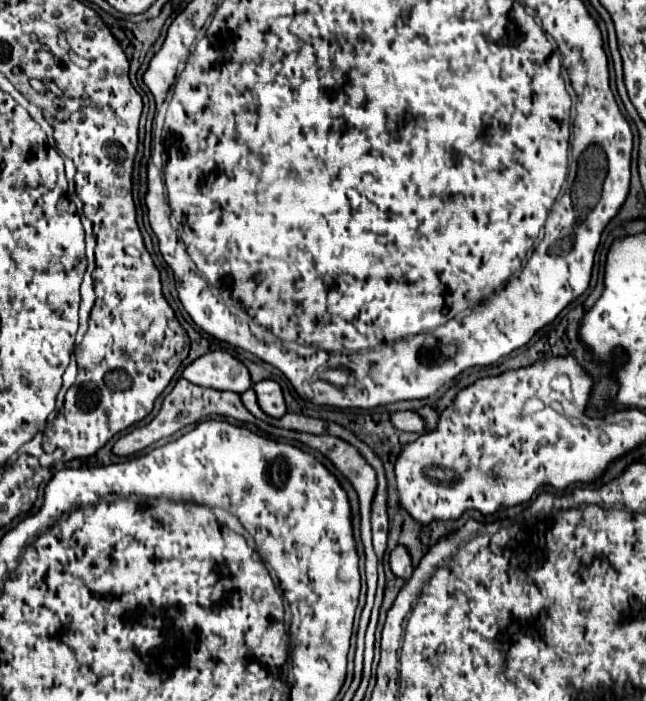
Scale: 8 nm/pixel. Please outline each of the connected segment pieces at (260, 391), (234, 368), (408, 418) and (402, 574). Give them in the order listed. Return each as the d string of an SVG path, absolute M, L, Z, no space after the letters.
M263 380L263 382L257 382L253 386L253 390L257 392L259 406L265 414L269 414L273 418L281 418L285 414L285 400L283 400L283 392L277 382Z
M207 352L195 362L191 362L183 370L183 378L189 382L203 386L203 388L215 388L215 390L231 390L231 392L245 392L253 386L249 378L249 370L233 358L229 352Z
M395 412L391 416L391 422L403 432L423 432L425 428L425 420L417 412Z
M397 544L391 552L391 570L395 576L407 580L411 578L411 572L413 572L413 566L411 566L411 556L409 556L409 550L403 546L403 544Z

